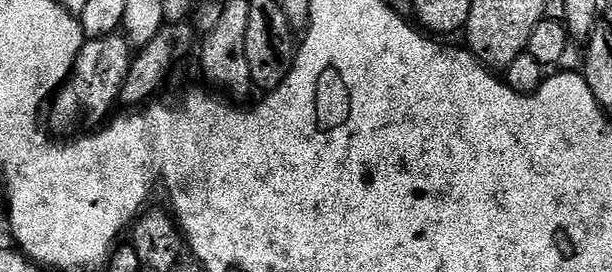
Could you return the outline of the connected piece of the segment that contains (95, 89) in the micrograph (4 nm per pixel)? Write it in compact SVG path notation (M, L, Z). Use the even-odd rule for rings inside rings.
M122 33L84 41L79 47L79 55L75 61L75 69L72 70L71 77L59 87L50 103L49 110L55 113L56 124L59 126L87 126L83 128L98 127L112 113L110 110L114 108L115 102L117 106L120 101L119 93L125 84L125 76L129 76L132 57L133 47Z

